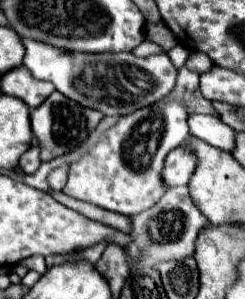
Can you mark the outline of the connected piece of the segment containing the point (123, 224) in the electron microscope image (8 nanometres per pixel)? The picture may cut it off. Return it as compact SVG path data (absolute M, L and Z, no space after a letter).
M51 191L51 195L53 195L59 203L67 205L69 209L79 211L81 215L85 215L85 217L89 217L89 219L93 219L93 221L99 221L99 223L109 225L109 227L113 227L113 229L119 229L119 231L123 231L123 233L129 231L129 219L127 219L125 215L111 213L111 211L101 209L101 207L95 207L95 205L91 205L91 203L83 203L83 201L71 199L71 197L67 197L67 195L61 193L61 191Z

